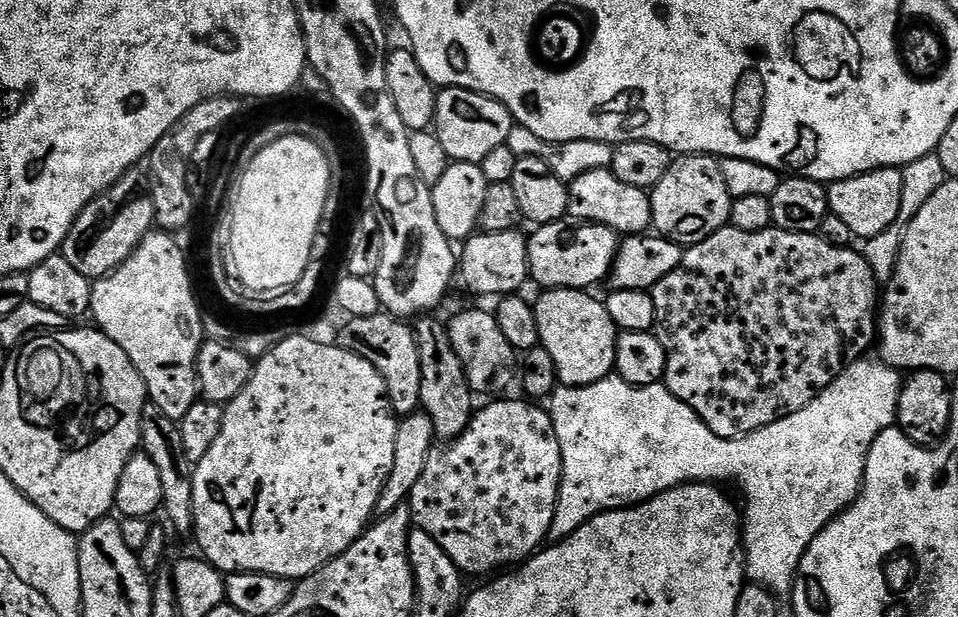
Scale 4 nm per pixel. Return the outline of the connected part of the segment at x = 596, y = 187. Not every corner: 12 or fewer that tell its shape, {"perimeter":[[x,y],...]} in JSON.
{"perimeter":[[590,170],[568,184],[568,216],[624,236],[652,228],[652,198]]}

